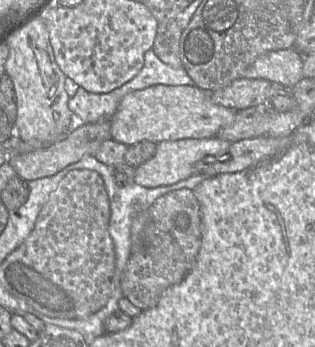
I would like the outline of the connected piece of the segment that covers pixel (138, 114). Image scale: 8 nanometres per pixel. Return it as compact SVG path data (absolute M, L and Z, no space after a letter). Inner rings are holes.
M154 85L126 94L110 119L111 138L134 145L141 141L155 144L181 139L204 139L216 137L218 132L231 124L236 112L215 103L209 92L195 86Z

